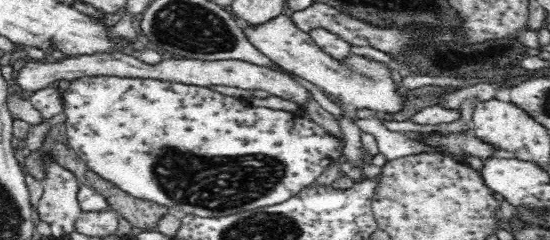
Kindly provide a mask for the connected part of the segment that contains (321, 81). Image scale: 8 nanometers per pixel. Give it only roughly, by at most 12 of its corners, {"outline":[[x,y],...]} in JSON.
{"outline":[[289,16],[237,19],[280,68],[323,88],[342,107],[342,152],[360,156],[355,110],[395,112],[390,65],[351,54],[337,63]]}

